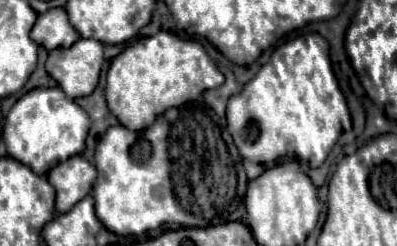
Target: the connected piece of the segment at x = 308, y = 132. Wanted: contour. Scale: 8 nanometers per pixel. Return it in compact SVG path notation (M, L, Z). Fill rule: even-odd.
M311 34L277 47L243 91L229 99L227 131L241 157L253 163L273 163L281 157L295 157L307 161L311 167L319 167L339 135L345 132L340 121L342 115L350 113L331 71L329 47L319 34Z

